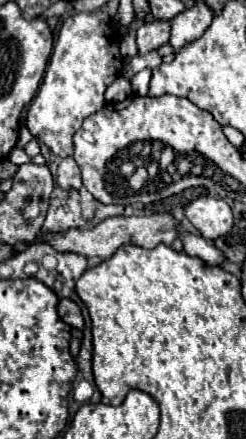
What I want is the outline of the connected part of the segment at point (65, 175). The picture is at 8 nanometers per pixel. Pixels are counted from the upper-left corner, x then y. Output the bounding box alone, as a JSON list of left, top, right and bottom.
[57,156,83,190]

